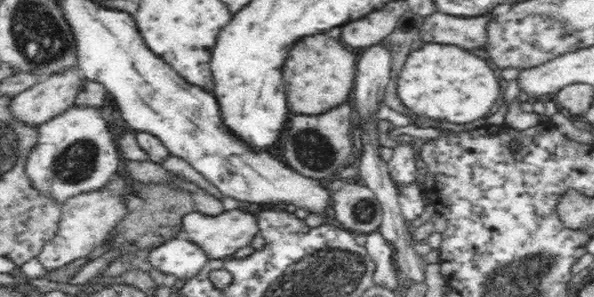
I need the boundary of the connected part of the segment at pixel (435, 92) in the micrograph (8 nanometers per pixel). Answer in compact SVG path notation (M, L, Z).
M424 43L422 48L410 52L404 68L400 72L397 82L397 95L412 110L413 114L428 116L428 118L444 118L448 122L466 124L489 115L492 105L500 94L500 75L493 66L488 66L486 58L478 58L468 50L462 50L452 44Z

